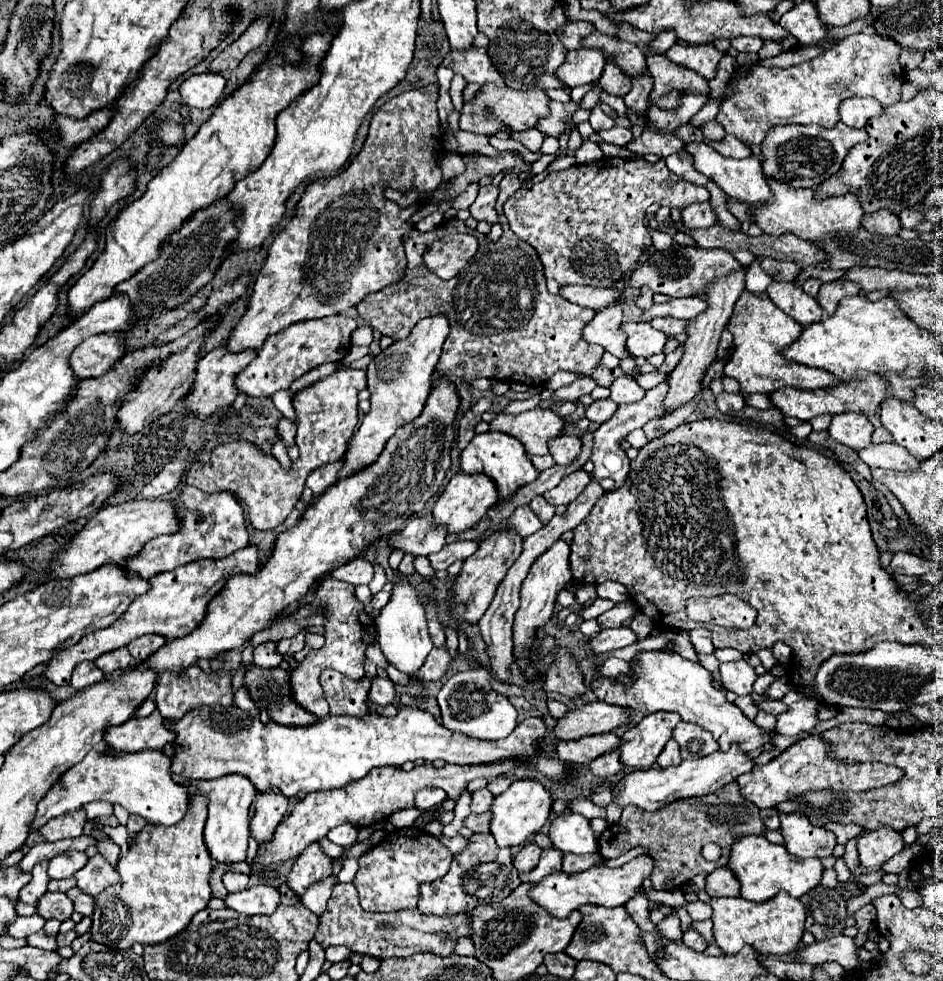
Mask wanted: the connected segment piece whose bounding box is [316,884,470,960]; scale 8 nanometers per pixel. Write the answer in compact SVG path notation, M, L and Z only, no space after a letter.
M338 884L328 900L328 908L320 916L320 926L316 930L316 940L322 948L328 946L348 946L354 952L366 952L374 958L410 956L416 952L432 952L438 956L450 956L454 952L452 940L458 936L470 936L470 924L464 914L454 916L424 916L418 908L408 908L390 914L370 914L360 908L358 892L354 884Z

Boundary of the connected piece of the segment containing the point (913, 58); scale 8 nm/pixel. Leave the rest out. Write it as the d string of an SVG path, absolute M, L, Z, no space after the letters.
M908 48L908 50L904 50L904 52L902 52L902 56L900 56L900 64L902 64L906 70L918 68L922 60L924 60L924 52L916 52L916 50L912 50L912 52L910 52L910 48Z

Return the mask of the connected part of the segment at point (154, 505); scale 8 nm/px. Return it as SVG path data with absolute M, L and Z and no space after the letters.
M128 500L114 506L104 506L98 510L94 518L72 538L64 552L52 558L52 578L74 578L78 574L92 572L106 562L128 560L142 552L146 542L154 540L162 534L176 534L180 530L180 522L176 516L176 508L172 500Z

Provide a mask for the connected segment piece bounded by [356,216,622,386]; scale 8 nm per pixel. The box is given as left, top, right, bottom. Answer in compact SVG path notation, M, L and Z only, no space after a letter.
M500 216L498 222L504 228L500 240L492 242L486 234L476 232L476 238L480 240L476 256L470 260L468 268L450 280L430 278L430 272L418 272L418 264L424 264L424 244L432 244L432 240L454 232L466 232L466 226L460 220L454 220L440 224L428 234L422 234L416 228L410 230L404 236L408 258L406 280L366 296L360 306L356 306L360 318L380 334L390 336L392 340L402 340L410 334L418 320L446 314L452 330L444 342L436 372L448 376L452 382L500 378L506 382L544 386L554 372L570 370L582 376L594 376L600 386L612 384L622 370L602 368L598 362L604 348L588 344L582 336L584 326L596 312L560 296L550 296L540 256L536 256L534 248L508 228L508 220L504 220L504 216Z

